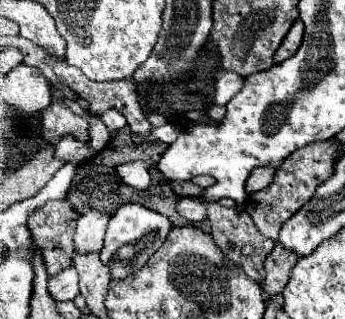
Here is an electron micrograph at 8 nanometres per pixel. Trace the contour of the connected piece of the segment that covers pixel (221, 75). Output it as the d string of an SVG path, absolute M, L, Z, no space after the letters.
M219 70L215 76L215 102L225 106L243 88L243 78L231 70Z

